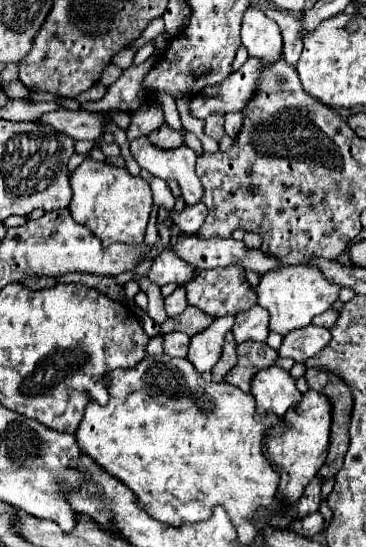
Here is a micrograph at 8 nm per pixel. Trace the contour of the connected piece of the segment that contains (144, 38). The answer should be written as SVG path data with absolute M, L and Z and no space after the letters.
M159 16L159 18L155 18L155 20L149 24L149 28L145 28L145 32L141 34L141 38L139 38L137 42L133 42L133 44L131 44L131 48L139 50L141 46L149 44L153 38L157 38L159 34L165 34L165 32L167 32L167 30L165 30L165 22L163 22L163 18Z

